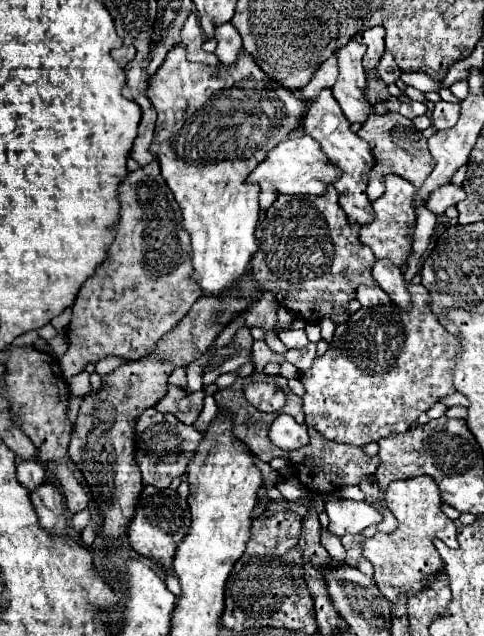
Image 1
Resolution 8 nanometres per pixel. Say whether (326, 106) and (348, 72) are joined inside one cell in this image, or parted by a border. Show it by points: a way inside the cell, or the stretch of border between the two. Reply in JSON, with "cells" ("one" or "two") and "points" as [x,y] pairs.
{"cells":"two","points":[[331,89],[333,96],[335,97],[335,100],[339,103],[339,106],[343,111],[343,114],[345,114],[345,116],[352,123]]}

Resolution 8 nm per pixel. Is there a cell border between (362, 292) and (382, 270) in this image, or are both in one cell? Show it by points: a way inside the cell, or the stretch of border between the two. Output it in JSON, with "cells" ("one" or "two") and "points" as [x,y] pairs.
{"cells":"two","points":[[375,284],[379,285],[389,295],[389,298],[391,298],[392,303]]}

